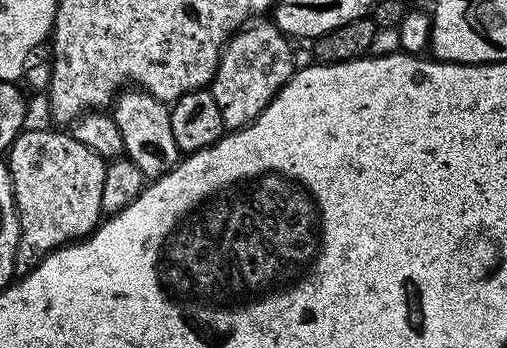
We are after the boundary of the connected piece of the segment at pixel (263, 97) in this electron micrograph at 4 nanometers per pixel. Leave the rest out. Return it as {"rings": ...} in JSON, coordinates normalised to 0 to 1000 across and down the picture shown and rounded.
{"rings":[[[519,60],[489,63],[450,112],[412,241],[420,290],[428,290],[428,313],[436,313],[436,348],[450,379],[493,359],[586,201],[582,158],[574,149],[576,115],[540,63],[511,63]]]}

